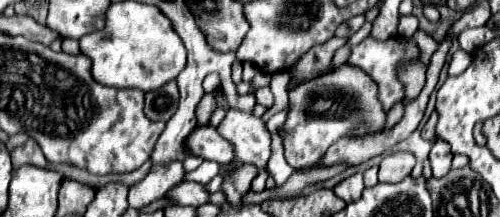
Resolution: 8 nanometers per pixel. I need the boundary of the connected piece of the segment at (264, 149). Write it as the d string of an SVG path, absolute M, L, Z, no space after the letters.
M229 109L217 131L235 145L239 163L251 163L259 171L265 171L271 157L271 133L263 119L253 113Z

